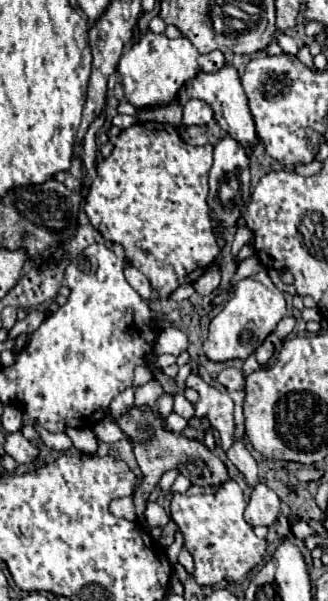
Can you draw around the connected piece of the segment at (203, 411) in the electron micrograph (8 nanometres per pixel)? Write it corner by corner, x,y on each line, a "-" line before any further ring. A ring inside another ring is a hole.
197,374
187,378
187,386
199,392
199,402
195,404
195,416
207,418
215,430
221,434
221,448
227,452
235,442
235,420
233,420
233,400
227,392
205,384

